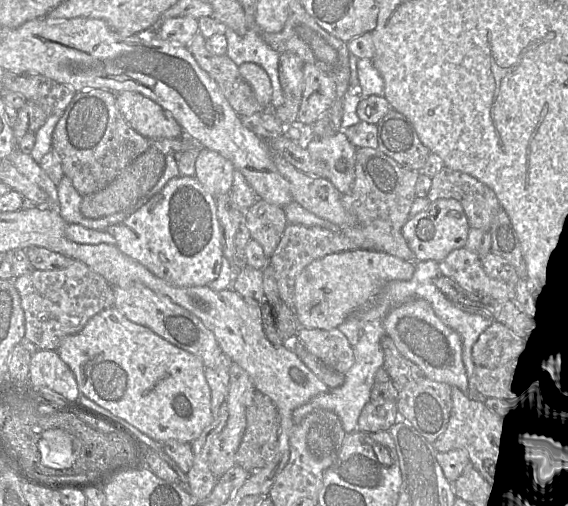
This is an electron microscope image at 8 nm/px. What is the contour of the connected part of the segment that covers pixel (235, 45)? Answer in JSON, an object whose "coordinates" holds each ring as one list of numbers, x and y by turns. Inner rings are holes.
{"coordinates":[[231,28,226,29,226,55,239,67,244,63,255,63,268,74,272,85,270,109,275,110,284,102,283,90,279,80,280,54,269,47,256,30,248,29,243,36,238,35]]}

